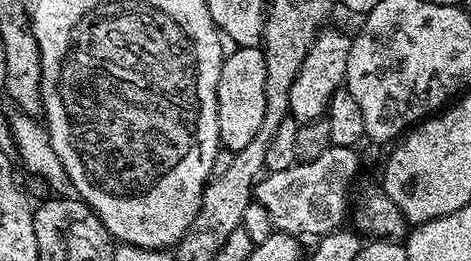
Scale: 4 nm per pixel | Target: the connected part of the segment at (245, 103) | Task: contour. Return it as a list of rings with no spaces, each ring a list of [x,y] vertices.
[[[262,48],[240,49],[233,55],[223,58],[221,75],[217,83],[217,131],[219,143],[222,148],[231,150],[232,153],[241,151],[261,131],[261,119],[265,119],[265,55]]]

